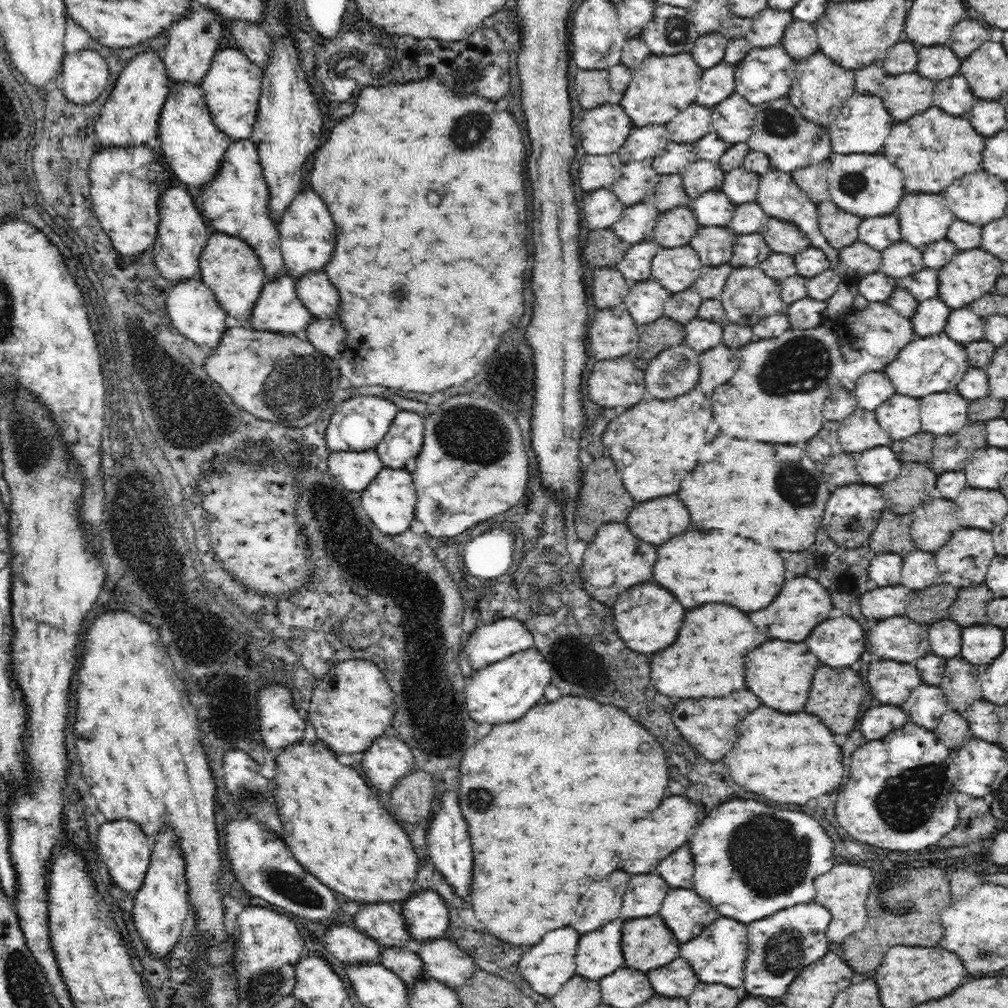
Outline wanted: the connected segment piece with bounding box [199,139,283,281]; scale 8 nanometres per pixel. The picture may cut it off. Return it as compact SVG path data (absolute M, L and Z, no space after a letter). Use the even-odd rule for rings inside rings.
M252 139L233 141L220 162L216 176L200 188L204 214L216 232L238 236L256 252L266 280L274 280L282 270L283 256L280 248L279 225L268 215L270 189L263 175L263 168Z

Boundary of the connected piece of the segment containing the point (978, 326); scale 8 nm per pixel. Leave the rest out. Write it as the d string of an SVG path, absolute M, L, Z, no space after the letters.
M964 306L960 310L952 310L944 332L956 342L974 342L982 340L984 322L969 306Z

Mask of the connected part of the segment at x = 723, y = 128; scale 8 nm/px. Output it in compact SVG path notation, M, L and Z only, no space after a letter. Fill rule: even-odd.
M734 92L712 107L711 129L732 145L746 143L754 130L757 107Z

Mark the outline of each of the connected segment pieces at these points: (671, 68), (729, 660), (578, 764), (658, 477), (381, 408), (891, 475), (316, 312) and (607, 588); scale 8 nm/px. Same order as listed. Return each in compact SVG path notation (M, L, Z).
M691 52L672 56L650 54L634 72L634 78L620 104L624 106L624 112L634 120L635 127L650 124L666 126L678 112L682 112L696 100L702 72L704 70L694 62Z
M700 606L684 616L684 626L674 644L654 654L652 686L674 698L726 696L744 688L744 656L766 642L766 636L750 622L748 614L734 606Z
M566 696L556 702L548 702L544 706L534 706L526 712L524 718L518 722L498 724L492 728L492 732L482 738L476 746L472 746L460 764L460 806L464 812L464 818L470 828L472 848L474 848L474 876L472 876L472 904L476 918L488 928L490 934L494 934L500 940L506 940L510 944L522 944L522 946L534 946L540 942L540 938L556 928L564 928L570 924L570 920L576 914L578 900L586 892L586 886L590 886L594 880L608 876L610 872L618 870L620 856L616 852L616 842L622 838L622 832L632 826L638 818L646 816L650 810L656 810L660 802L664 800L664 790L668 784L668 766L664 750L660 748L658 740L648 734L636 720L632 720L624 710L600 704L596 699L586 698L582 702L582 716L580 716L580 698L578 696Z
M690 390L666 402L638 402L608 424L601 440L610 450L610 458L616 470L620 470L618 474L622 474L626 490L636 502L644 502L646 498L676 494L680 482L698 464L700 446L712 442L716 436L718 424L714 422L710 400L706 394Z
M354 396L354 398L346 399L332 413L324 438L326 446L330 452L358 452L375 449L388 432L397 411L398 406L378 396Z
M875 446L856 455L860 481L879 486L894 480L901 471L901 460L889 446Z
M308 272L294 279L296 294L302 304L316 318L338 318L340 296L334 284L322 272Z
M609 522L602 525L594 535L594 540L583 545L583 549L585 554L582 557L581 570L584 590L594 600L608 607L630 586L652 580L652 568L656 564L656 546L634 538L626 524Z

